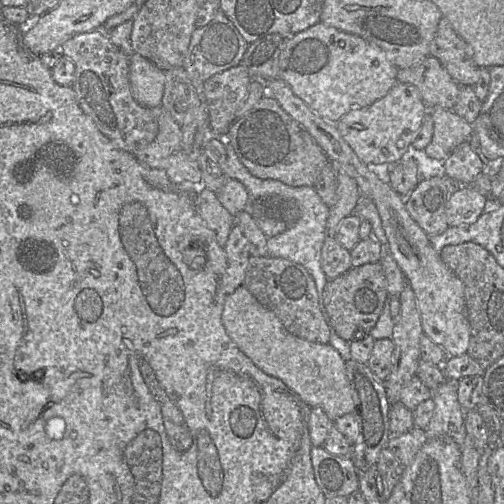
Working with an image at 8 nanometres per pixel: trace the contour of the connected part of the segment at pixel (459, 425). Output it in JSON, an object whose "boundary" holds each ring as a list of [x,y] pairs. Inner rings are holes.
{"boundary":[[[446,379],[444,383],[431,391],[435,403],[433,415],[424,430],[427,438],[450,437],[461,447],[467,435],[465,410],[458,401],[459,380]]]}

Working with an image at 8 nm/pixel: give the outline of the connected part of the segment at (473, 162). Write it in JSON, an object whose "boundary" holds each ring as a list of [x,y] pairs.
{"boundary":[[[469,141],[458,145],[443,161],[443,166],[445,176],[458,185],[469,185],[483,169]]]}

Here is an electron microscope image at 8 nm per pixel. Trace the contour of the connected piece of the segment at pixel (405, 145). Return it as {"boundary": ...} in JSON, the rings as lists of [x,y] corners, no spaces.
{"boundary":[[[397,82],[384,97],[368,107],[351,110],[336,125],[341,137],[364,164],[382,171],[388,171],[390,166],[397,163],[411,147],[426,113],[427,107],[417,88],[411,84]]]}

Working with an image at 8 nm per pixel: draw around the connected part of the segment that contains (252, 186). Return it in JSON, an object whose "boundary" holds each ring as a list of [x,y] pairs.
{"boundary":[[[227,139],[225,141],[226,161],[223,166],[223,173],[227,178],[235,179],[241,182],[247,189],[251,199],[265,199],[271,196],[277,196],[286,200],[293,200],[299,209],[299,218],[288,226],[287,230],[281,234],[267,238],[268,257],[278,257],[290,260],[302,265],[312,276],[317,290],[318,308],[328,326],[330,332],[329,344],[338,351],[344,361],[351,359],[350,342],[341,339],[335,332],[330,318],[323,304],[323,288],[328,279],[323,273],[320,264],[321,249],[327,236],[326,223],[329,215],[329,207],[322,201],[316,190],[312,186],[292,187],[280,181],[272,179],[260,179],[253,176],[239,160],[234,148]]]}

